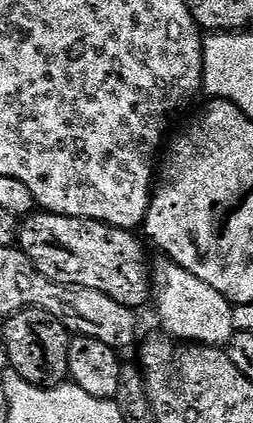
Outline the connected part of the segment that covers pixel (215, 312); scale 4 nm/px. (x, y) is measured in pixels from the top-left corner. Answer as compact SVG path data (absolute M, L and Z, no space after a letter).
M161 260L161 263L154 265L151 270L151 290L155 295L155 302L157 298L157 318L161 321L161 326L168 337L182 343L182 344L196 344L199 346L216 346L218 348L224 347L234 336L233 328L233 306L225 295L215 292L215 288L211 288L211 284L203 284L203 280L199 280L199 276L195 276L191 272L187 272L182 266L176 266L175 263L168 260Z

